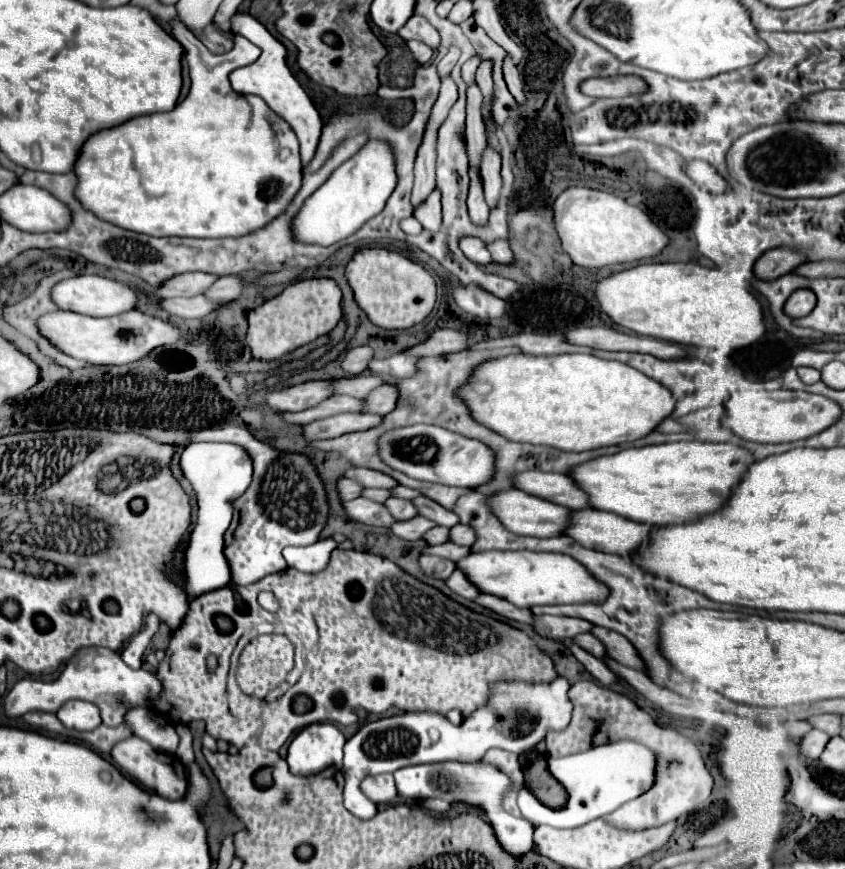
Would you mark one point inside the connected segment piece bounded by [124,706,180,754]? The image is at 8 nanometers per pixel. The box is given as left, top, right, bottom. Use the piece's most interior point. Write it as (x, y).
(163, 736)

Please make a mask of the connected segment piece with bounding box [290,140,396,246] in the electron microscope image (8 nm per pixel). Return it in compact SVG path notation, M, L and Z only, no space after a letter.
M378 140L362 146L346 164L336 168L332 176L304 200L302 208L294 216L294 224L290 230L294 232L294 240L304 244L332 246L350 234L354 234L366 220L374 218L386 204L388 196L396 186L394 174L394 156L388 144Z

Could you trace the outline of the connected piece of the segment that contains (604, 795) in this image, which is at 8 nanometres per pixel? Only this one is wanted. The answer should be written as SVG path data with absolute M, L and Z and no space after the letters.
M632 740L590 748L586 752L578 752L562 758L548 758L550 774L568 792L566 806L560 810L548 808L526 786L518 790L518 806L524 818L530 820L534 826L540 824L550 824L558 828L582 826L590 820L614 812L614 808L620 808L626 800L634 800L636 796L644 794L646 788L650 788L654 782L654 764L656 764L654 752Z

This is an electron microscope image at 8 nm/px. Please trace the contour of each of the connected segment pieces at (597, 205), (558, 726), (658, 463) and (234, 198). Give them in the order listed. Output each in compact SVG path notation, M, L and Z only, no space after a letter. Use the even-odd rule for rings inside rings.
M570 186L552 202L552 212L562 250L572 258L574 264L584 268L600 268L652 258L668 244L668 238L648 218L648 214L636 206L626 204L620 196L610 192Z
M562 676L548 684L496 682L490 686L488 704L474 710L460 726L454 726L446 716L436 712L404 712L364 724L344 746L344 806L362 820L368 820L378 812L376 804L360 790L360 782L366 776L396 772L412 764L444 760L472 762L480 760L490 748L502 748L514 754L526 752L542 742L550 730L562 730L570 724L572 704L568 690L570 684ZM526 718L530 718L530 724Z
M700 440L690 442L668 442L652 444L642 448L626 448L614 456L600 456L588 460L586 464L574 466L568 474L570 478L590 496L590 508L614 512L626 516L628 520L638 520L640 524L684 524L696 520L708 512L718 510L730 496L734 484L754 462L752 454L734 444L710 444Z
M182 22L170 24L176 40L186 50L192 82L188 96L170 112L136 116L120 126L90 136L82 144L72 168L78 178L74 196L100 220L148 236L244 236L276 218L298 192L302 180L298 140L292 128L274 114L262 98L242 96L230 88L228 74L256 62L260 56L258 46L242 36L234 36L234 48L230 52L212 54Z

